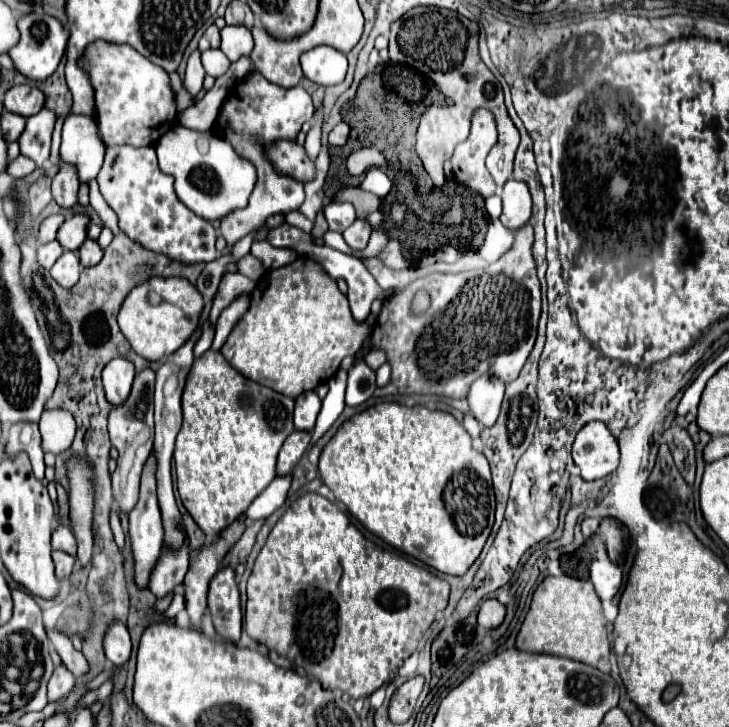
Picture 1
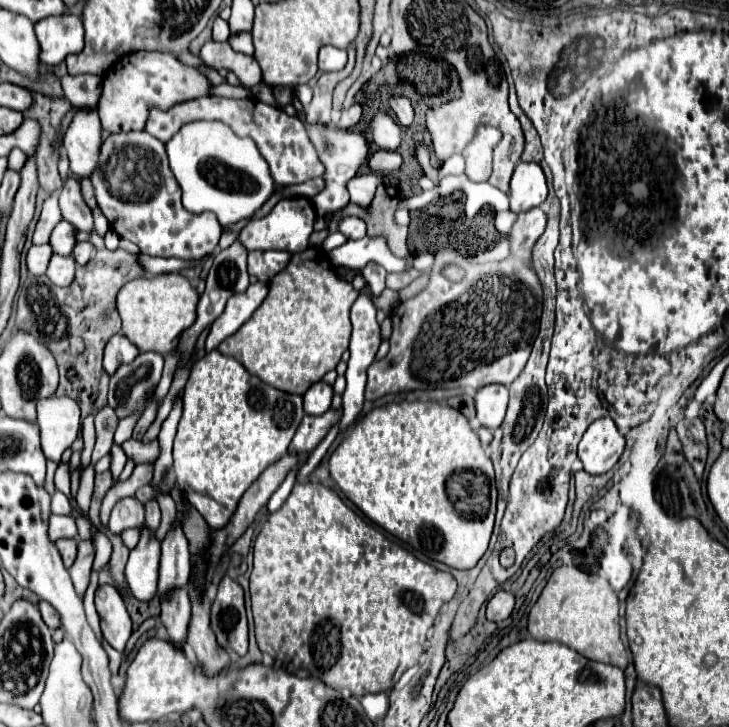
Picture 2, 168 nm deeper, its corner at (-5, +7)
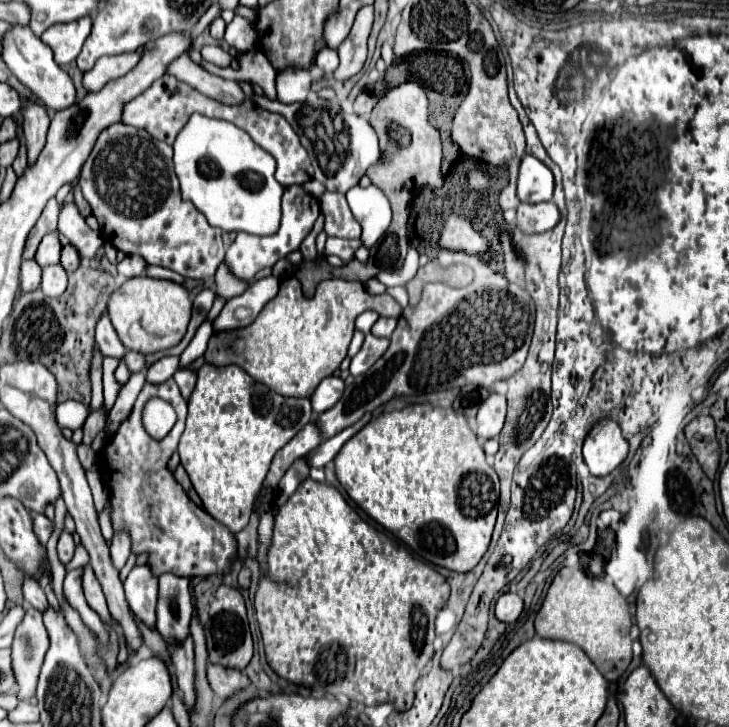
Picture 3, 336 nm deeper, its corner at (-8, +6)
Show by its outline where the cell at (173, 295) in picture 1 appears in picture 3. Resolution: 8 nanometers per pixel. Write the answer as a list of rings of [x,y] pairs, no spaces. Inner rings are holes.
[[[146,275],[132,277],[124,281],[108,301],[108,317],[128,351],[136,351],[142,355],[158,353],[170,349],[180,343],[186,333],[188,321],[192,313],[192,303],[188,299],[188,291],[164,279],[152,279]]]

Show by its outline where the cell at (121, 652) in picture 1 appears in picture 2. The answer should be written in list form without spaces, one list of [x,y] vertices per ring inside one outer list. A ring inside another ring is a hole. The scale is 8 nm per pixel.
[[[105,584],[105,586],[97,588],[95,606],[97,606],[99,618],[101,618],[103,638],[117,652],[123,652],[123,648],[125,648],[125,644],[133,632],[133,626],[131,626],[131,616],[125,608],[121,594],[113,586]]]

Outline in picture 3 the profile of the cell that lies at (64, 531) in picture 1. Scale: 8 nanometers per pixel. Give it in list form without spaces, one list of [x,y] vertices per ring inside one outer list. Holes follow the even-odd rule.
[[[34,513],[34,515],[32,515],[32,523],[34,523],[36,537],[40,539],[40,545],[44,547],[44,545],[46,545],[46,541],[50,539],[50,535],[52,535],[54,523],[52,523],[46,515],[38,515],[38,513]]]

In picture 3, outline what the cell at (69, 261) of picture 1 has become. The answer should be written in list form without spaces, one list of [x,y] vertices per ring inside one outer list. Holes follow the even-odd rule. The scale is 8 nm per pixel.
[[[48,265],[42,269],[40,289],[46,297],[60,297],[66,291],[68,273],[60,265]]]

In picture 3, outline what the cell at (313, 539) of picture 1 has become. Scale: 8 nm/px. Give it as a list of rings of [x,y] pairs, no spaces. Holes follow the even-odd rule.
[[[304,479],[294,495],[288,497],[284,505],[276,511],[276,523],[274,523],[274,537],[272,547],[268,553],[268,571],[272,579],[262,579],[254,597],[256,607],[256,619],[262,633],[264,653],[266,661],[272,667],[272,671],[294,683],[304,687],[322,687],[330,695],[346,695],[350,701],[362,703],[366,707],[380,705],[380,703],[392,703],[396,711],[404,711],[404,707],[412,705],[414,693],[416,693],[416,681],[420,679],[420,671],[428,665],[428,661],[434,655],[434,619],[438,611],[444,607],[450,595],[450,585],[446,579],[434,569],[434,567],[419,558],[412,557],[410,551],[404,549],[404,545],[398,541],[398,545],[384,533],[376,531],[372,525],[368,525],[364,519],[358,517],[358,513],[346,503],[346,499],[340,495],[338,489],[326,483],[318,483],[314,479]]]

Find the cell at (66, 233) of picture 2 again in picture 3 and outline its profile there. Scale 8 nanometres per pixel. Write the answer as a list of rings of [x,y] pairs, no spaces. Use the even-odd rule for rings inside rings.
[[[48,233],[48,235],[42,239],[42,243],[40,243],[40,247],[38,247],[36,255],[34,255],[36,263],[38,263],[40,267],[58,263],[58,259],[60,259],[60,247],[62,247],[62,245],[60,245],[56,233]]]

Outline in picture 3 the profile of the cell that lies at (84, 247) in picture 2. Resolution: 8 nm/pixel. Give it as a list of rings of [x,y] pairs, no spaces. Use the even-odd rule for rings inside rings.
[[[62,245],[62,251],[60,251],[60,265],[72,273],[78,269],[80,265],[80,257],[78,257],[78,251],[72,247],[72,245]]]

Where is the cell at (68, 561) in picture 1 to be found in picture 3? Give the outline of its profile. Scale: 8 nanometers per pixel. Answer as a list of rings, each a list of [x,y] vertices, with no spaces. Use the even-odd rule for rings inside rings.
[[[62,531],[60,539],[58,539],[58,557],[62,563],[68,563],[74,555],[74,539],[68,531]]]

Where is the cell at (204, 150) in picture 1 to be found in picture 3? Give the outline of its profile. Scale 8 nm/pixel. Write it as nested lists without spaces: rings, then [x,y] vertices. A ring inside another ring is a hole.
[[[192,115],[174,141],[174,165],[182,199],[192,201],[210,225],[222,231],[272,235],[280,227],[280,197],[284,187],[274,179],[276,161],[236,125]]]

